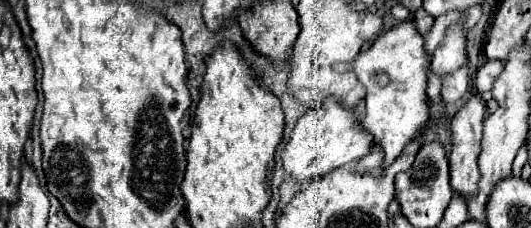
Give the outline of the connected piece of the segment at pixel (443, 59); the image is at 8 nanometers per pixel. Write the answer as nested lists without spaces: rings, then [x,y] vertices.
[[[454,25],[446,33],[440,47],[434,51],[432,69],[436,75],[444,75],[456,71],[464,61],[466,61],[466,35],[462,33],[460,25]]]

